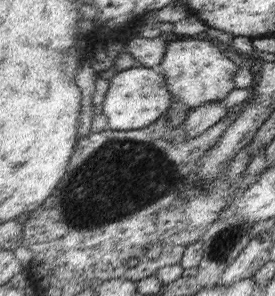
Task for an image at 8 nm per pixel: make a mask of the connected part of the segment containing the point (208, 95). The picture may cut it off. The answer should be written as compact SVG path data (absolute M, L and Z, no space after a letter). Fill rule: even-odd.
M182 36L170 43L166 58L161 65L169 79L169 88L174 97L181 97L189 110L209 101L225 100L237 86L237 75L241 67L209 37Z

